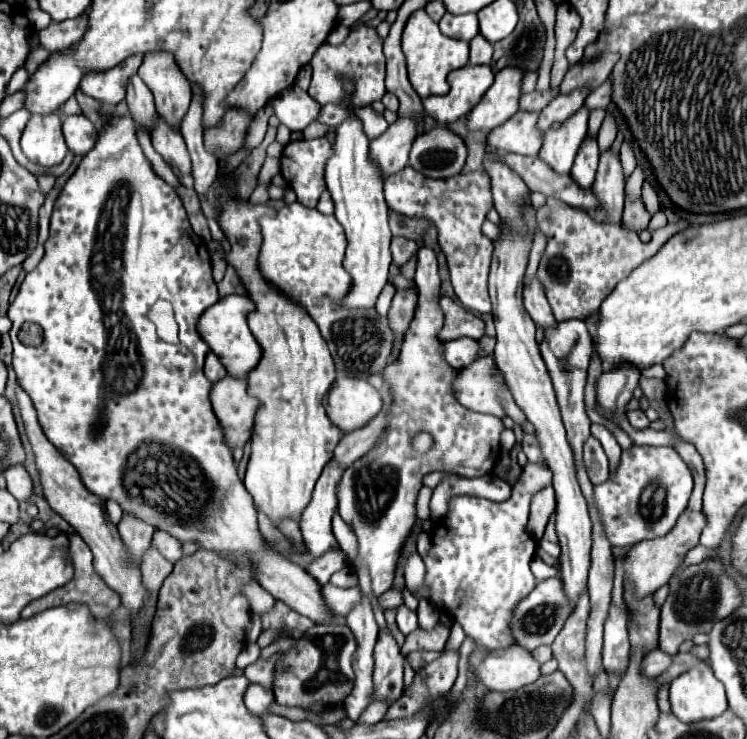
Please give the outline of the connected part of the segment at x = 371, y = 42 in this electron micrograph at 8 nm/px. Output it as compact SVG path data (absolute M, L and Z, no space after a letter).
M356 25L350 29L350 35L340 43L340 45L330 45L328 41L324 41L312 61L310 61L314 73L312 73L312 83L310 83L310 97L316 99L320 105L326 103L342 103L346 97L342 93L340 81L338 81L338 73L342 73L344 77L352 77L356 81L356 93L352 97L352 105L354 107L364 107L370 105L378 99L384 97L386 93L386 85L384 85L384 77L386 77L386 69L384 69L384 53L382 53L382 39L376 33L374 27L370 25Z

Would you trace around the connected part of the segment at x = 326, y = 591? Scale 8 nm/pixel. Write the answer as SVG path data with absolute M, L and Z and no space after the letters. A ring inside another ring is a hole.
M328 583L322 587L322 597L324 597L326 609L332 611L334 617L346 617L348 611L360 601L360 587L340 589Z

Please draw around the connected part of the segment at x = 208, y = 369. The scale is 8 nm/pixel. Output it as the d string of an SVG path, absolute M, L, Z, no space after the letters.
M212 351L206 355L206 367L204 367L204 373L206 373L206 377L208 377L212 383L216 383L216 381L222 379L224 375L228 375L228 371L224 369L220 357L218 357L216 353L212 353Z

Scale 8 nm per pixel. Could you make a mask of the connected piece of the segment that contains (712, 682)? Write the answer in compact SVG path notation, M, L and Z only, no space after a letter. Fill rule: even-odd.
M706 663L692 667L670 683L670 705L684 723L712 719L728 709L724 685Z

